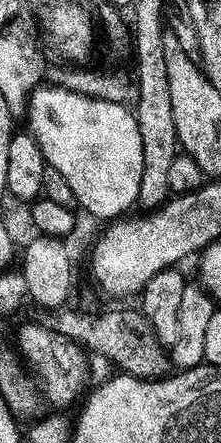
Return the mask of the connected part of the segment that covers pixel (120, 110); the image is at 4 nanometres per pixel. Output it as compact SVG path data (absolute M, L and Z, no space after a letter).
M40 87L29 98L31 113L30 132L39 144L43 160L50 168L65 175L65 183L73 187L73 195L78 208L100 217L103 223L111 223L130 214L138 206L141 191L142 172L145 171L145 151L142 149L142 137L139 120L127 105L105 103L81 95L73 95L64 89Z

